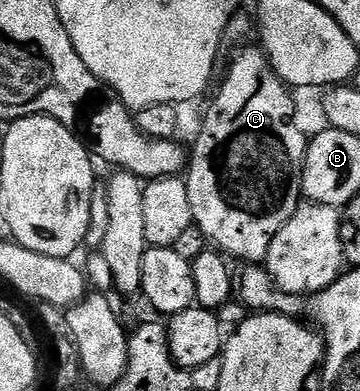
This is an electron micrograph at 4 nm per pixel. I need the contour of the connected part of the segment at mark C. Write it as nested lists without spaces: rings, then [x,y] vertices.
[[[242,47],[234,54],[234,62],[226,69],[226,78],[222,81],[222,86],[218,89],[218,94],[214,98],[209,99],[205,106],[205,117],[203,119],[203,130],[200,135],[192,143],[192,152],[188,157],[188,168],[184,173],[184,180],[188,187],[188,203],[192,203],[192,215],[194,216],[194,224],[200,227],[200,231],[204,231],[207,242],[215,250],[221,251],[227,258],[235,257],[238,261],[250,261],[246,263],[262,263],[265,262],[268,255],[268,247],[272,247],[272,239],[280,231],[280,227],[284,223],[288,223],[288,219],[292,219],[292,215],[298,209],[302,196],[302,168],[306,162],[306,147],[308,144],[307,134],[302,134],[298,130],[298,125],[294,122],[294,101],[290,98],[291,90],[276,75],[276,71],[272,67],[272,63],[267,59],[261,48],[246,49]]]

